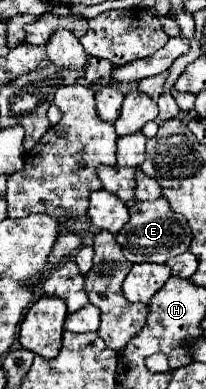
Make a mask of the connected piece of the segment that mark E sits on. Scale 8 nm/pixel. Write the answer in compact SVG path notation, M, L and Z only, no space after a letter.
M164 197L150 203L134 203L128 211L130 221L116 235L116 241L130 263L166 263L170 257L186 253L190 249L190 225L182 215L170 209Z

